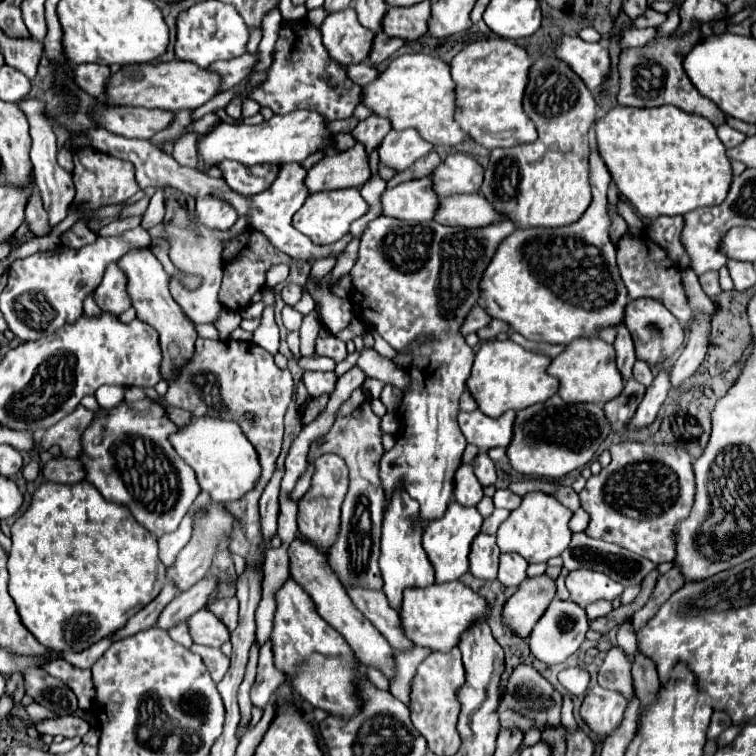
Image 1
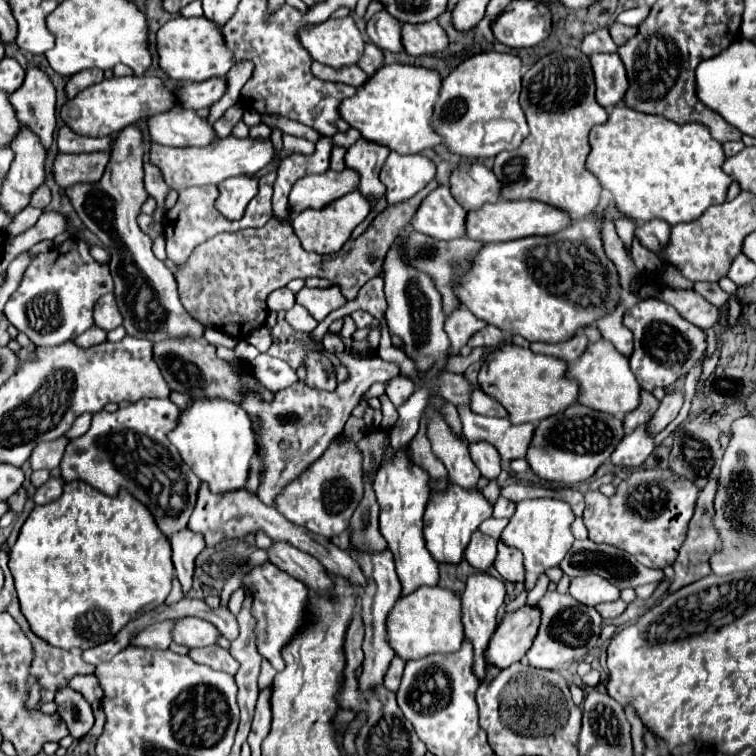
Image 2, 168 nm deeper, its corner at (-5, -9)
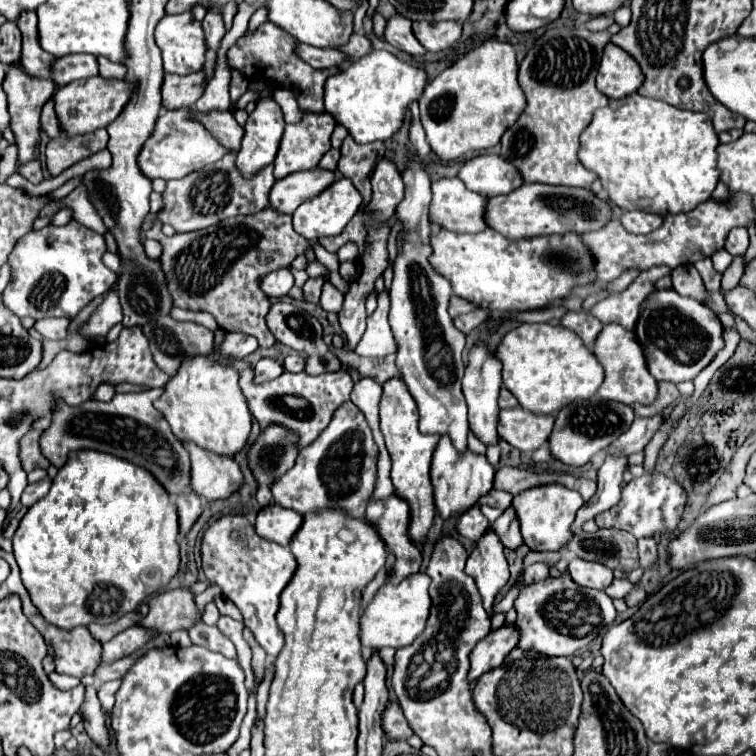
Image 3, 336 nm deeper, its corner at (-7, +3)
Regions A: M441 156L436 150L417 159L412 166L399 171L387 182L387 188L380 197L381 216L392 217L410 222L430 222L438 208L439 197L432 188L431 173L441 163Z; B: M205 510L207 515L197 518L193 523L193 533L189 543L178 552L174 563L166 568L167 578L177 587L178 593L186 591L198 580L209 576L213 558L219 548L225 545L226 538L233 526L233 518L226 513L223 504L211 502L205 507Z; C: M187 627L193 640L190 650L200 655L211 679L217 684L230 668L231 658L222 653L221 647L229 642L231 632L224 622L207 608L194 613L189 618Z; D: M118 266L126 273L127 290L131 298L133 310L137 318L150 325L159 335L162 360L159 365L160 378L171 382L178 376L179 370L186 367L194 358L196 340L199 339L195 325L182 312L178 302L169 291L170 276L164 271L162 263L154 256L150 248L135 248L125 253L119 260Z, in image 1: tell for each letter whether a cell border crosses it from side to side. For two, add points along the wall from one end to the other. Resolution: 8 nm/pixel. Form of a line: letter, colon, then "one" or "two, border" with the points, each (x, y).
A: two, border (430, 176), (412, 178), (387, 187)
B: one
C: two, border (193, 644), (204, 644), (220, 648)
D: one

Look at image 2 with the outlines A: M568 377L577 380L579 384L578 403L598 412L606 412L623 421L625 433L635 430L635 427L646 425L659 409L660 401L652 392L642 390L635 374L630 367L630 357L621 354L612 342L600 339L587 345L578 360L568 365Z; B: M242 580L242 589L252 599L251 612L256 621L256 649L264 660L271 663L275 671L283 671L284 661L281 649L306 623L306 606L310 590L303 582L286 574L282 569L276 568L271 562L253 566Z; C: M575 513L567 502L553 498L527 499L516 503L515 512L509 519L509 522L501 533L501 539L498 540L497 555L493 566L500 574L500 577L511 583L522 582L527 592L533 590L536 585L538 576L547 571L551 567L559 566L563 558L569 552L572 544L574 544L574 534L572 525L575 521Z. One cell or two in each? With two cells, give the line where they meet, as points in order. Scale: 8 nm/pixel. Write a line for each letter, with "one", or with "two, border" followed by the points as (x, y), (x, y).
A: two, border (641, 388), (638, 405), (625, 413), (621, 418)
B: one
C: two, border (501, 538), (504, 543), (513, 546), (522, 555), (524, 582)

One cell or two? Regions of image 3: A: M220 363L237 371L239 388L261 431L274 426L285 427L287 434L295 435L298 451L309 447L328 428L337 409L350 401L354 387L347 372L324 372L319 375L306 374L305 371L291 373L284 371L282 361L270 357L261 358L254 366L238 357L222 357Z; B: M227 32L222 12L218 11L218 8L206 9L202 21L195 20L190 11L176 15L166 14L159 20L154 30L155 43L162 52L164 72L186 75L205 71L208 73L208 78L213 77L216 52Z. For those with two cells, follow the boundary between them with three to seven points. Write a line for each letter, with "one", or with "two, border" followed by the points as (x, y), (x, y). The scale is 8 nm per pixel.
A: two, border (254, 366), (254, 379), (259, 383), (276, 378), (283, 370)
B: two, border (202, 21), (204, 39), (207, 43), (206, 61), (202, 67), (203, 70)

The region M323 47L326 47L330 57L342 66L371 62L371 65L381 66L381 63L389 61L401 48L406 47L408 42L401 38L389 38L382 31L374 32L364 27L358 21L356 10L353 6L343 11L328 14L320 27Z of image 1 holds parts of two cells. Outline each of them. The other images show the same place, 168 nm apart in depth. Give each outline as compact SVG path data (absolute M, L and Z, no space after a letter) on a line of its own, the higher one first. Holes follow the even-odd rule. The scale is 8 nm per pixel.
M353 6L328 14L320 27L323 47L342 66L367 62L376 32L358 21Z
M382 31L376 32L374 46L371 47L371 54L367 62L371 62L371 65L381 66L381 63L389 61L401 47L407 45L408 42L404 39L389 38Z

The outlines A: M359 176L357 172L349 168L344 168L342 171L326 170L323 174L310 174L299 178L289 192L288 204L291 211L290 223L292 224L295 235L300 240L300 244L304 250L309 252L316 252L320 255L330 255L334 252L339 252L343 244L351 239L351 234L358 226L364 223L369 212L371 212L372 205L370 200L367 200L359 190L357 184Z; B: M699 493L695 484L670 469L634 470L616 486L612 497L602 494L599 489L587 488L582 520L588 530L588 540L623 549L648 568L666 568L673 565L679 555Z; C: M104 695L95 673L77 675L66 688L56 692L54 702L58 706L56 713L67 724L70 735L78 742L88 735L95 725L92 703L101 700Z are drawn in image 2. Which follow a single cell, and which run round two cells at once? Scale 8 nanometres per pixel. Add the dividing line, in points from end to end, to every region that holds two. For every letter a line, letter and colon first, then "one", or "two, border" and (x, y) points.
A: two, border (356, 189), (333, 199), (322, 207), (303, 209), (292, 216)
B: one
C: two, border (67, 685), (76, 689), (91, 703)

